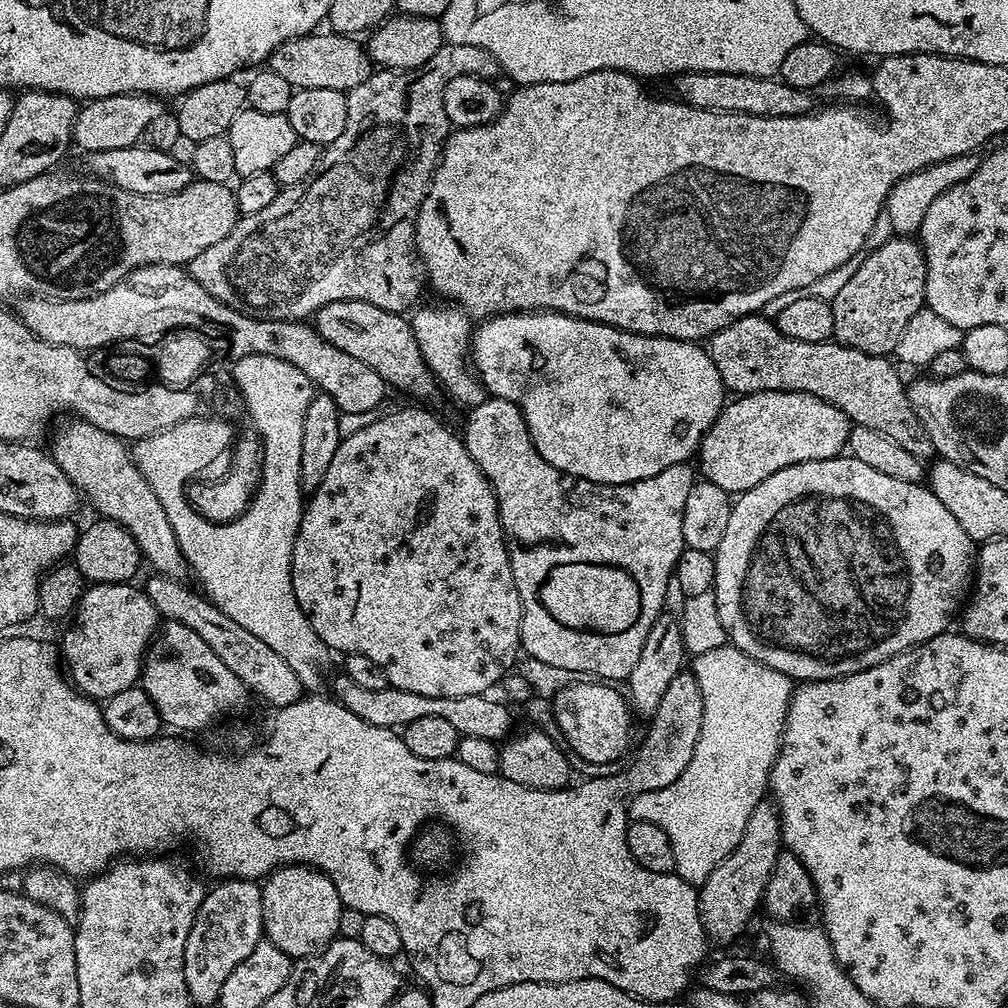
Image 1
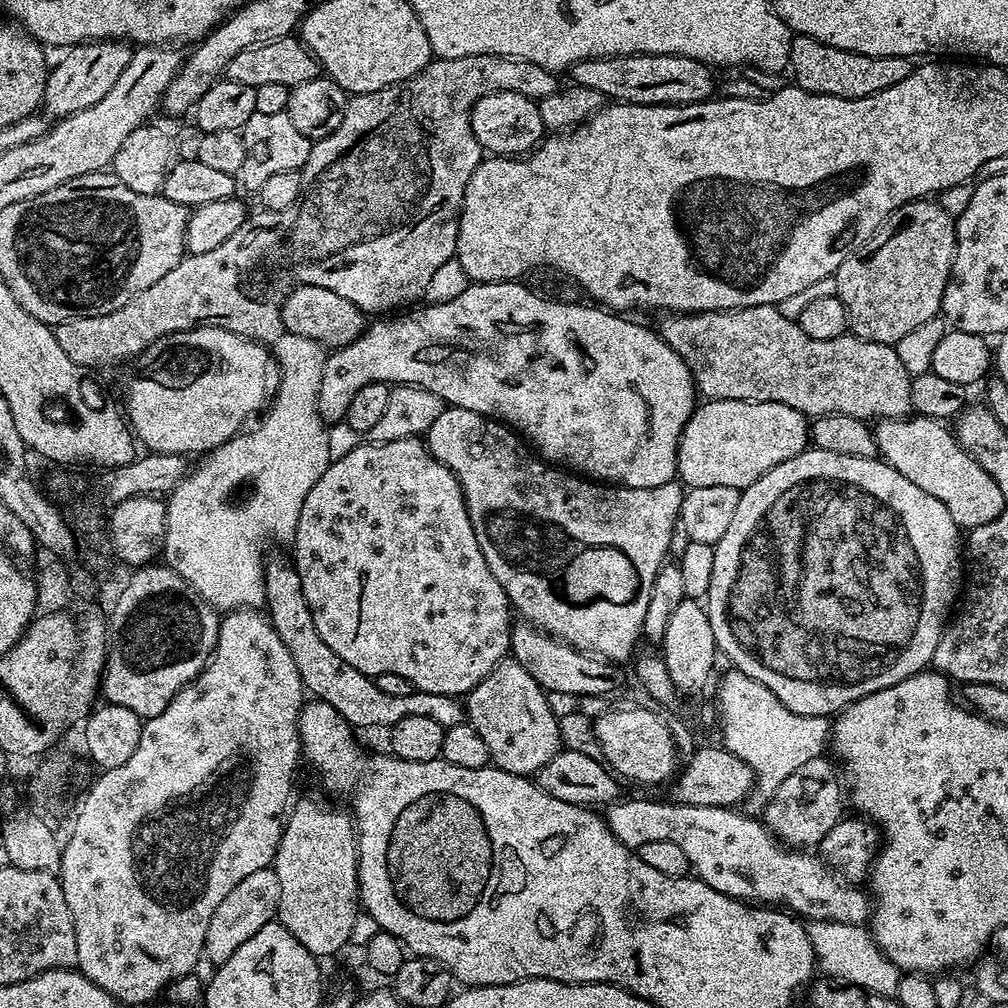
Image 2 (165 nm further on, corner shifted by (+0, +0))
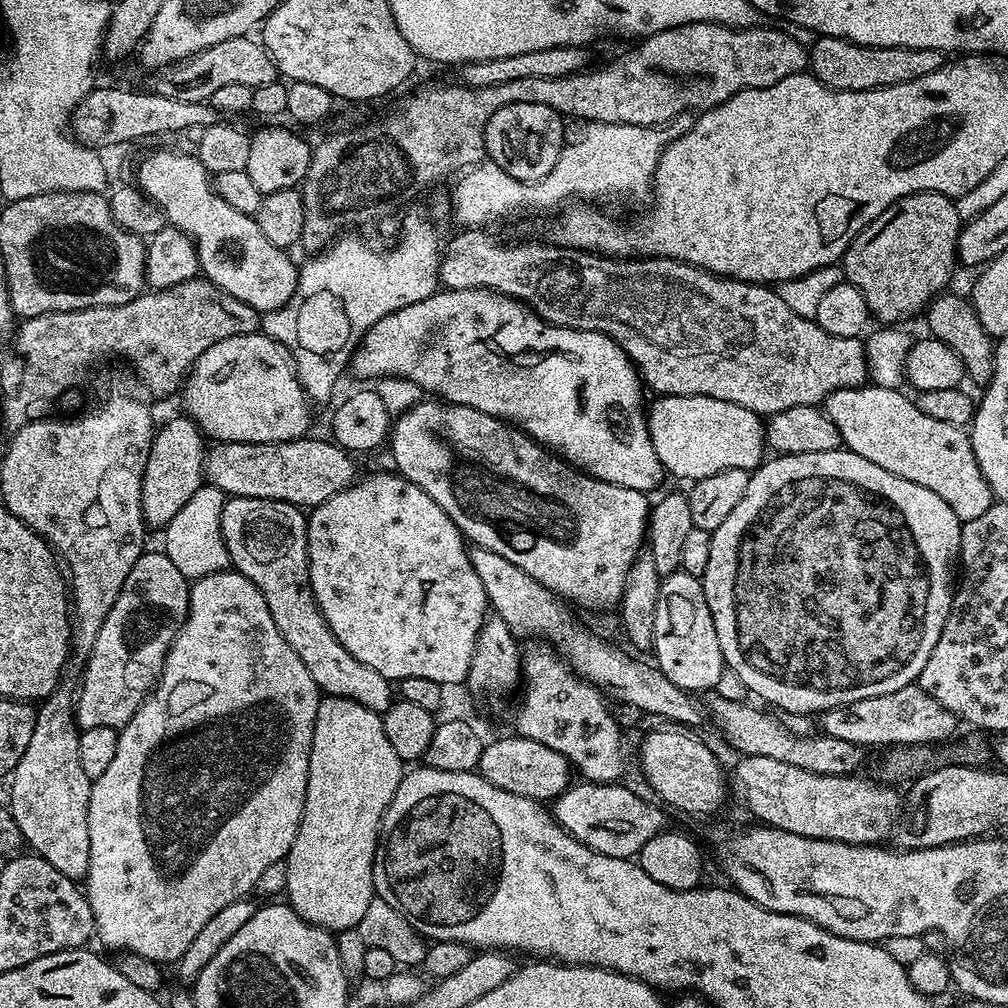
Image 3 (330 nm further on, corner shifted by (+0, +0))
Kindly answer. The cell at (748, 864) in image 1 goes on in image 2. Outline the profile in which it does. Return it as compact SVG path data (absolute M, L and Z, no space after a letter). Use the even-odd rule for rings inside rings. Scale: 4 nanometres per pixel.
M826 756L798 766L768 800L762 811L765 827L787 847L814 848L843 819L844 788L837 765Z

